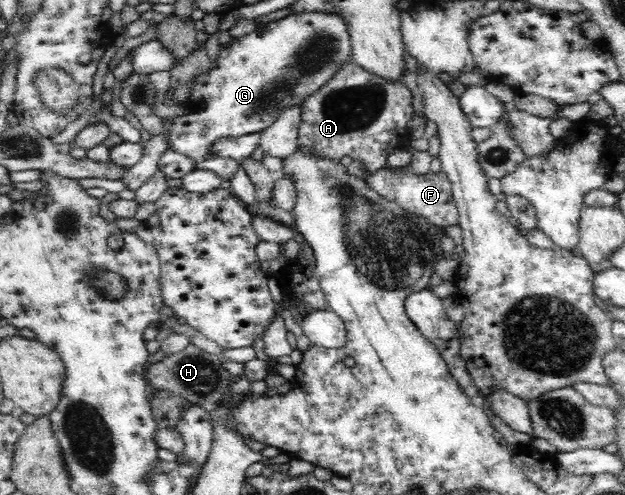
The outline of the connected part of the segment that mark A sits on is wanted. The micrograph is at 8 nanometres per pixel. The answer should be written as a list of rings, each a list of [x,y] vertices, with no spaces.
[[[351,61],[345,62],[317,92],[310,94],[302,102],[298,148],[309,148],[313,153],[317,153],[317,156],[335,161],[350,156],[353,161],[363,163],[365,171],[376,173],[380,168],[387,167],[389,154],[409,148],[409,140],[412,138],[407,124],[414,116],[412,98],[413,93],[405,83],[383,80]]]

